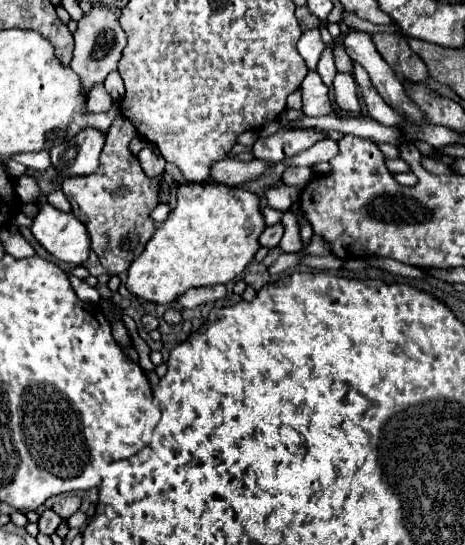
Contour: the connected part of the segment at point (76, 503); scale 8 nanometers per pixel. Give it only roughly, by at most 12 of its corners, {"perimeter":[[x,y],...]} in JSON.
{"perimeter":[[65,496],[53,504],[61,518],[69,518],[81,506],[81,498]]}

